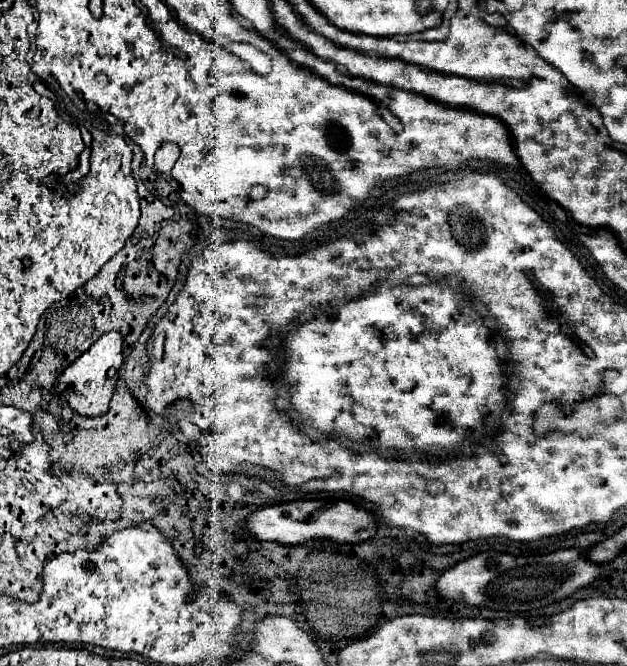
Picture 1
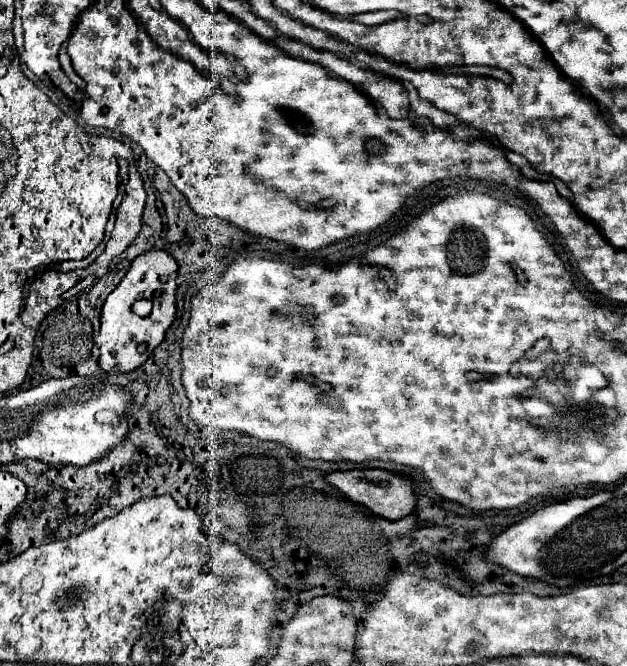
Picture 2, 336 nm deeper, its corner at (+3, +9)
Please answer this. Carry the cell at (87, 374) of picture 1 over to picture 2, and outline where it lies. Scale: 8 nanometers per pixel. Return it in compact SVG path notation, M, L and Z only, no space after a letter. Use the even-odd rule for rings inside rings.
M150 250L140 254L122 282L116 286L114 292L104 302L102 308L102 326L100 326L100 368L106 372L130 372L138 366L142 366L150 352L164 340L166 330L174 322L176 316L176 284L178 278L178 264L166 250ZM158 290L164 290L164 294L156 294ZM138 298L150 298L154 300L154 308L146 318L138 318L132 314L132 304Z

